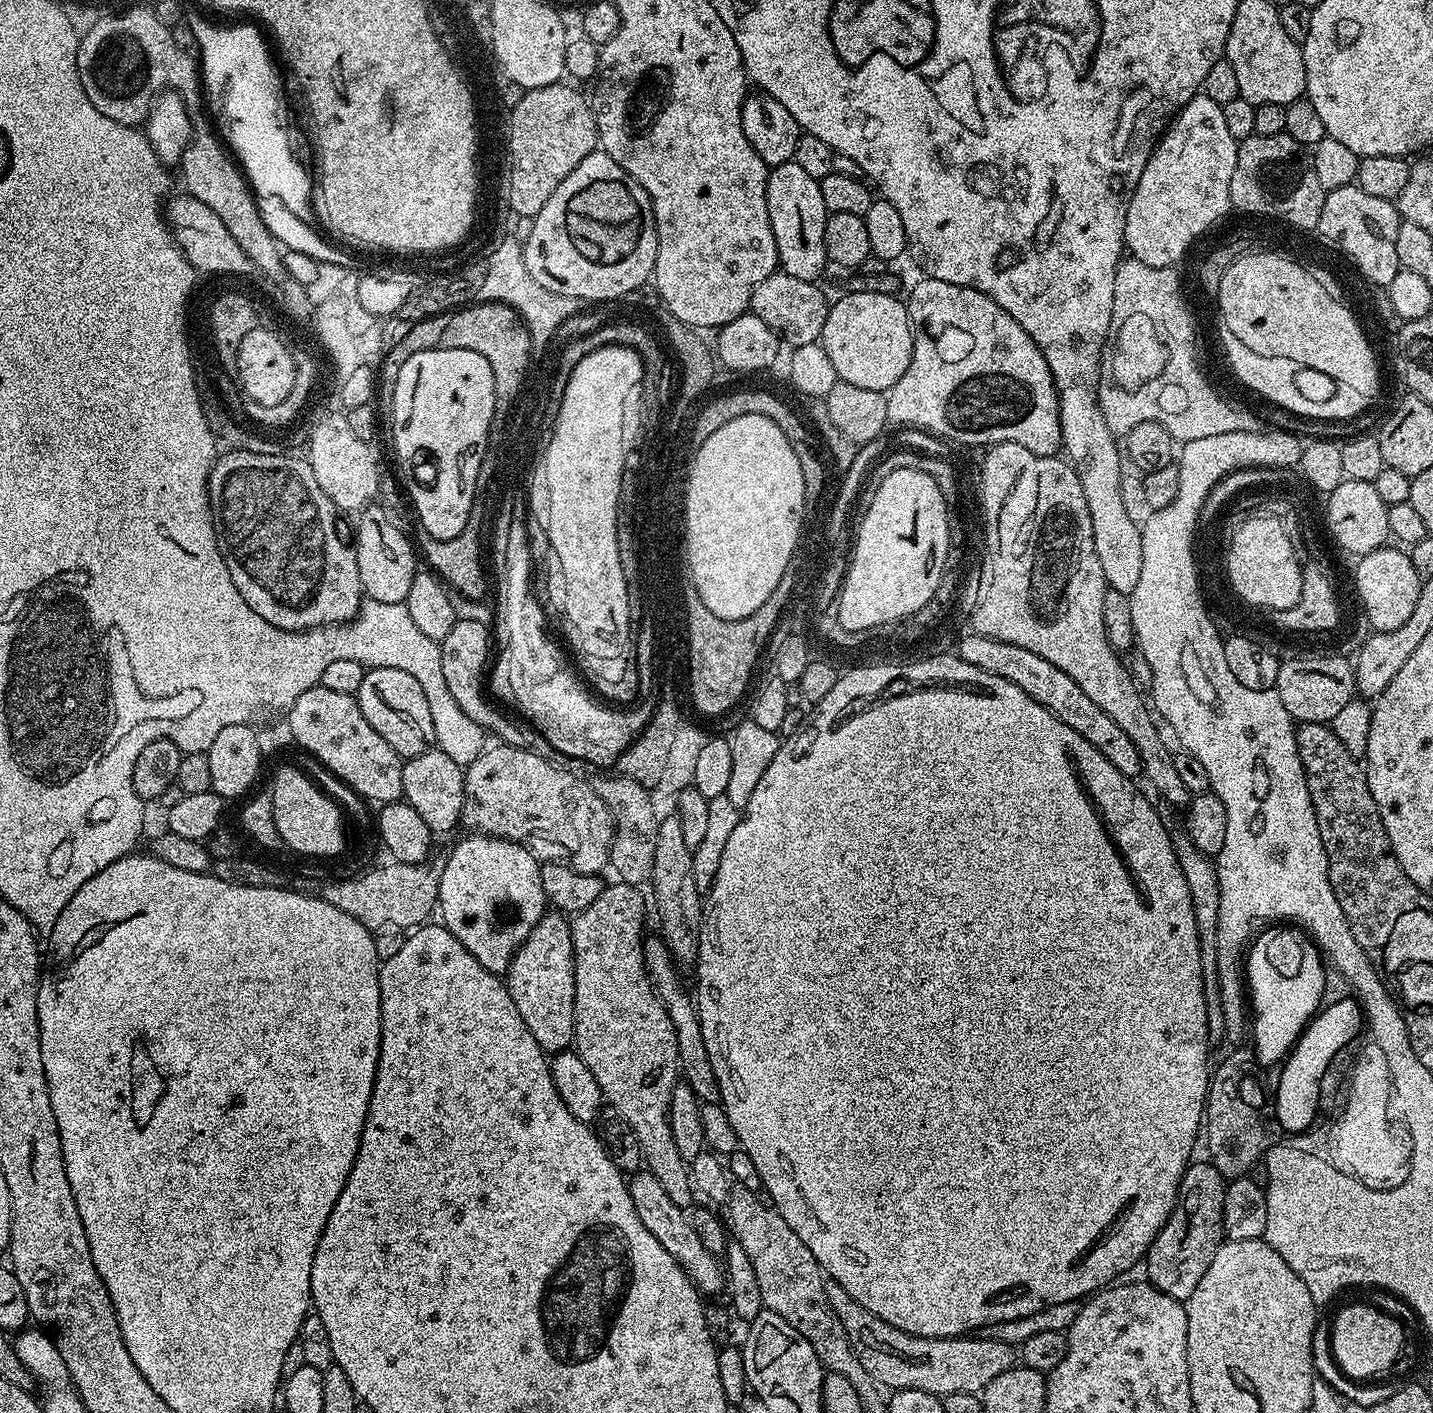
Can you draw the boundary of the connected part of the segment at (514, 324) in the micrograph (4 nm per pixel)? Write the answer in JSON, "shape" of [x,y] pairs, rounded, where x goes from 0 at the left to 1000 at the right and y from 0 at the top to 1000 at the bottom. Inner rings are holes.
{"shape":[[[332,214],[322,217],[313,224],[313,230],[308,236],[308,244],[311,246],[331,248],[331,251],[336,251],[336,253],[342,256],[342,265],[346,265],[347,280],[349,280],[349,294],[346,294],[346,309],[349,309],[352,291],[354,291],[355,285],[359,280],[364,267],[366,266],[368,242],[366,237],[366,227],[355,215]]]}

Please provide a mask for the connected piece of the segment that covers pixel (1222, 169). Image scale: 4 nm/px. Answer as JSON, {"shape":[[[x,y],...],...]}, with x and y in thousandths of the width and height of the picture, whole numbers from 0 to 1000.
{"shape":[[[836,67],[821,80],[814,93],[807,100],[804,110],[794,126],[794,132],[786,149],[784,174],[789,183],[800,185],[800,188],[812,190],[816,185],[822,185],[830,180],[829,175],[842,163],[858,150],[858,126],[861,126],[864,100],[856,89],[853,75],[847,69]]]}

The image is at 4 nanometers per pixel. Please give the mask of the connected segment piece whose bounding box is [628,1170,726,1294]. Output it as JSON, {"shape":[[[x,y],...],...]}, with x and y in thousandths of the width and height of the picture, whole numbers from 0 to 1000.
{"shape":[[[452,828],[442,829],[438,835],[438,844],[440,851],[442,851],[442,856],[445,858],[448,868],[451,868],[451,870],[454,870],[454,873],[456,873],[459,879],[462,879],[462,885],[465,885],[465,887],[468,887],[468,890],[473,893],[473,896],[479,902],[479,904],[482,904],[486,914],[505,915],[507,912],[507,901],[503,890],[496,889],[493,882],[490,882],[490,878],[487,877],[478,856],[473,854],[468,849],[468,845],[462,842],[462,837],[459,837],[459,834],[456,834],[456,831]]]}

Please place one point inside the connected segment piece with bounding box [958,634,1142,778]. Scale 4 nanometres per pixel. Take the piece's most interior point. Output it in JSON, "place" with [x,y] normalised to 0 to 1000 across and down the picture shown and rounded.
{"place":[735,488]}

